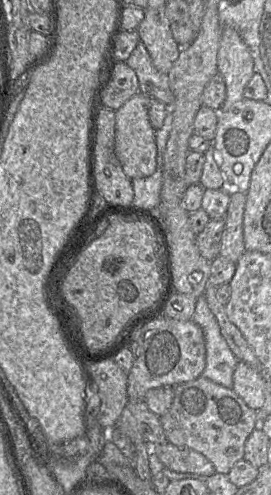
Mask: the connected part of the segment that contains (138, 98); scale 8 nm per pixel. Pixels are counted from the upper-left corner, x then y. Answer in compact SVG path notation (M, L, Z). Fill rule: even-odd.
M137 92L122 107L116 110L115 153L124 173L130 179L151 176L156 170L156 130L152 127L148 114L151 99L148 94Z

